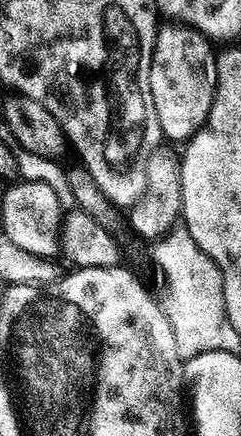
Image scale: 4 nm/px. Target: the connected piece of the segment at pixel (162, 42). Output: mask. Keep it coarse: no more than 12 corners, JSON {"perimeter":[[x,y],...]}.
{"perimeter":[[182,23],[154,34],[149,105],[186,142],[213,96],[208,38]]}

